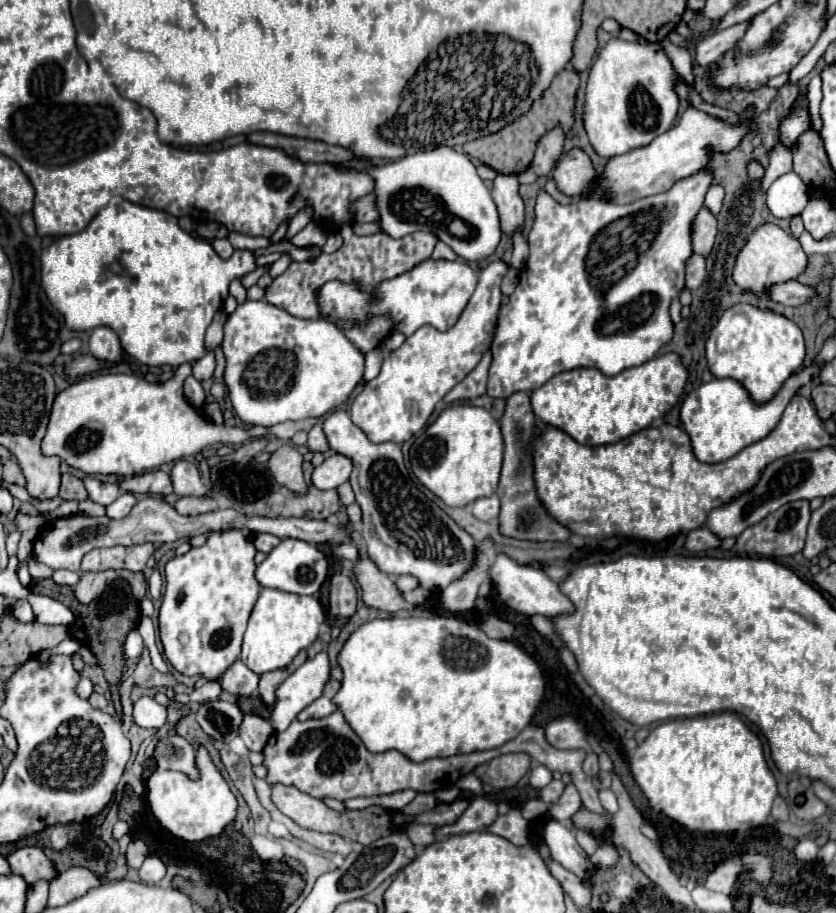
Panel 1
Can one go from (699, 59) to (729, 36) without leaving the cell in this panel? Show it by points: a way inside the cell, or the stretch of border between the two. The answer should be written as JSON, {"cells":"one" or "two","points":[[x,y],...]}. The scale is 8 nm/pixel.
{"cells":"one","points":[[701,52],[713,43]]}

